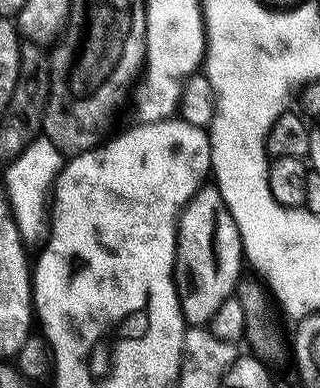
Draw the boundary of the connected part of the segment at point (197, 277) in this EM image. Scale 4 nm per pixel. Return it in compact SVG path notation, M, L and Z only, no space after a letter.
M210 183L203 184L182 205L176 218L174 286L178 292L182 319L187 326L209 326L220 303L235 296L242 265L244 267L244 254L236 223L222 202L217 187Z

